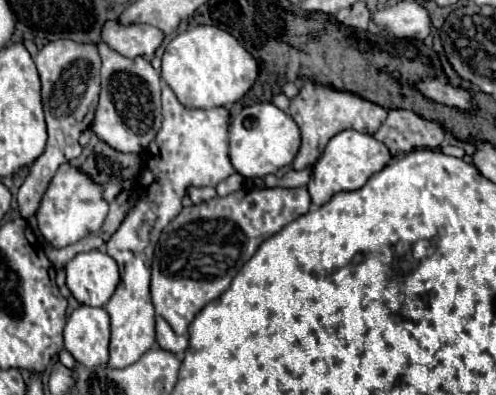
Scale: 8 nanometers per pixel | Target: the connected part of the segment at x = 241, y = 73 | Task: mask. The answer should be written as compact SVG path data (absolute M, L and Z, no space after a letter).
M194 26L168 42L162 56L162 78L186 108L214 108L240 100L256 82L258 62L228 32L216 26Z

